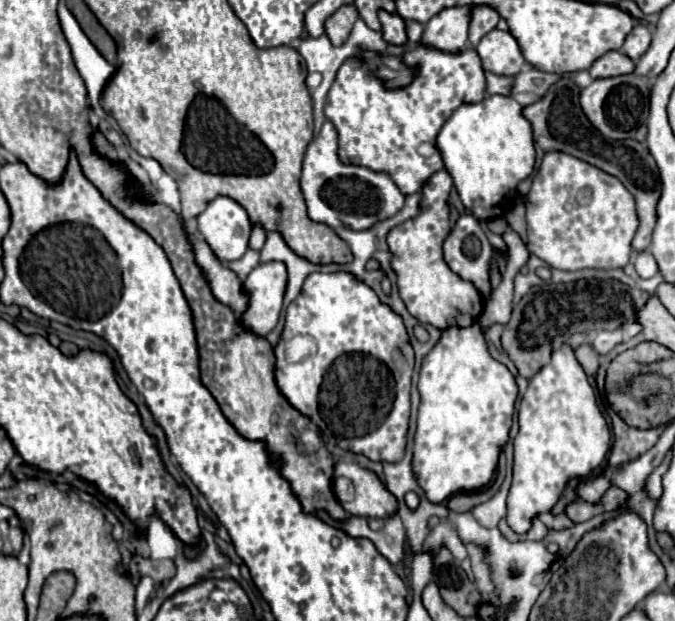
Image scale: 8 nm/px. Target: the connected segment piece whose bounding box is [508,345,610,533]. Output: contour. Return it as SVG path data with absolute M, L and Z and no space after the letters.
M562 345L560 349L552 351L550 363L544 365L530 379L530 385L520 401L518 425L520 431L514 439L512 487L508 493L508 525L516 533L526 533L530 529L532 517L536 517L542 511L550 511L558 503L560 493L568 483L568 479L586 477L590 471L594 471L604 463L606 453L610 451L610 429L596 405L594 389L588 383L588 377L580 367L580 363L576 361L570 345Z

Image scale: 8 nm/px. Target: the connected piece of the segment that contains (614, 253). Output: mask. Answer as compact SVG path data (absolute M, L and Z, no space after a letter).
M560 151L546 153L538 173L532 179L532 189L526 195L526 221L528 251L560 271L622 269L630 261L630 243L638 229L636 203L622 181L594 165L588 165L586 161Z

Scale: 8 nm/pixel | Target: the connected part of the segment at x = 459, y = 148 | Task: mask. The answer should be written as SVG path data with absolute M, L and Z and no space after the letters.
M504 95L458 107L440 129L436 147L464 207L480 221L504 217L512 209L516 187L532 173L536 157L532 127L522 115L522 105Z

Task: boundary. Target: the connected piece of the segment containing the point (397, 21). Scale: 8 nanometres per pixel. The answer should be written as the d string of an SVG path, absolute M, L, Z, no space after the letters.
M380 11L380 23L382 33L388 43L406 43L406 31L404 31L404 19L400 15L390 15L386 11Z

